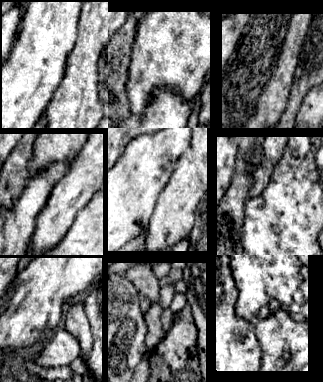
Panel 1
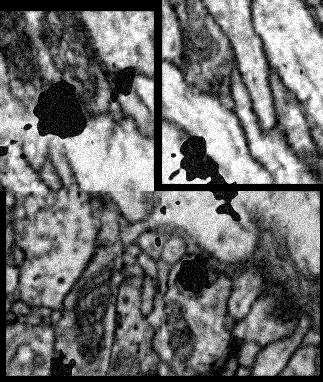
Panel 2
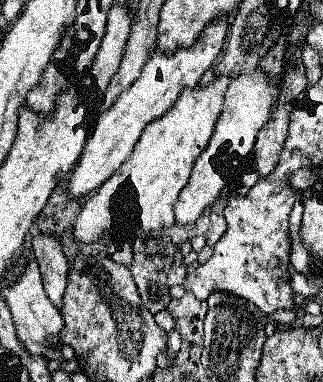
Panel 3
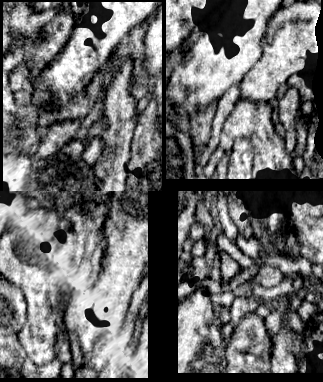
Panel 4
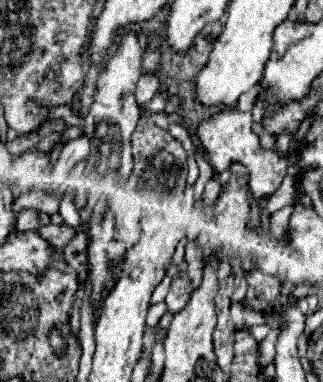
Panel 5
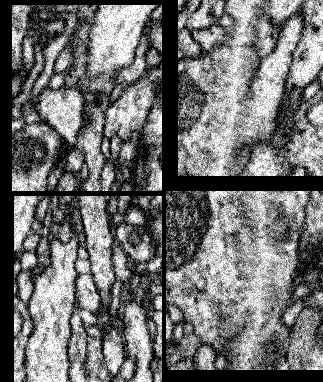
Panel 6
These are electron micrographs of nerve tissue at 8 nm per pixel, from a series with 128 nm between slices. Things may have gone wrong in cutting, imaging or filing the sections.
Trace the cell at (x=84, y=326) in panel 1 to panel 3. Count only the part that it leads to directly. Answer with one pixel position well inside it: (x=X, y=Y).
(x=48, y=251)

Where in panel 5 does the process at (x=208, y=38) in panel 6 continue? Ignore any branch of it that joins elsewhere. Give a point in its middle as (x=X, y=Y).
(x=59, y=236)

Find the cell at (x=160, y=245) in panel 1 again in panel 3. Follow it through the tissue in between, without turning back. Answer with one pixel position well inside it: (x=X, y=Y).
(x=248, y=106)

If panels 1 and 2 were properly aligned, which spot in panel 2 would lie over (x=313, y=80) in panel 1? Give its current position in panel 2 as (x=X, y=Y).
(x=15, y=83)

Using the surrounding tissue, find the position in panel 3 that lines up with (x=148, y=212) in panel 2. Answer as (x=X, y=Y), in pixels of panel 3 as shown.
(x=172, y=223)

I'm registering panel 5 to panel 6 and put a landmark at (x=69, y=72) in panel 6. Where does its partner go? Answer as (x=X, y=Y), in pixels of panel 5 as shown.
(x=211, y=79)

